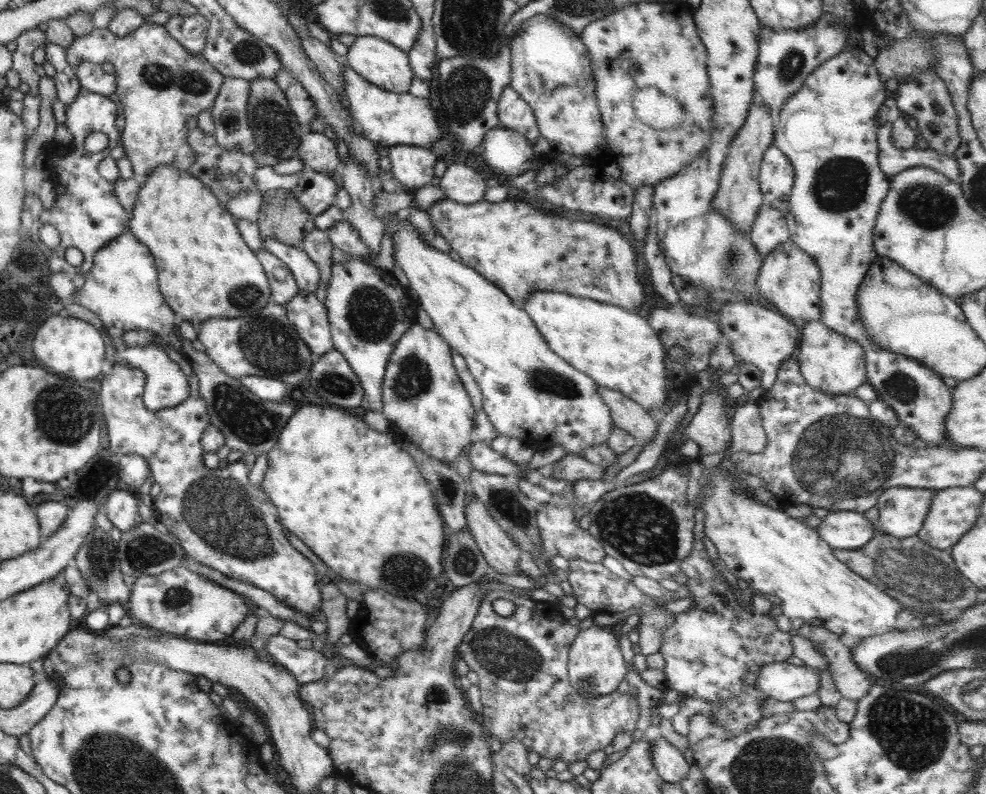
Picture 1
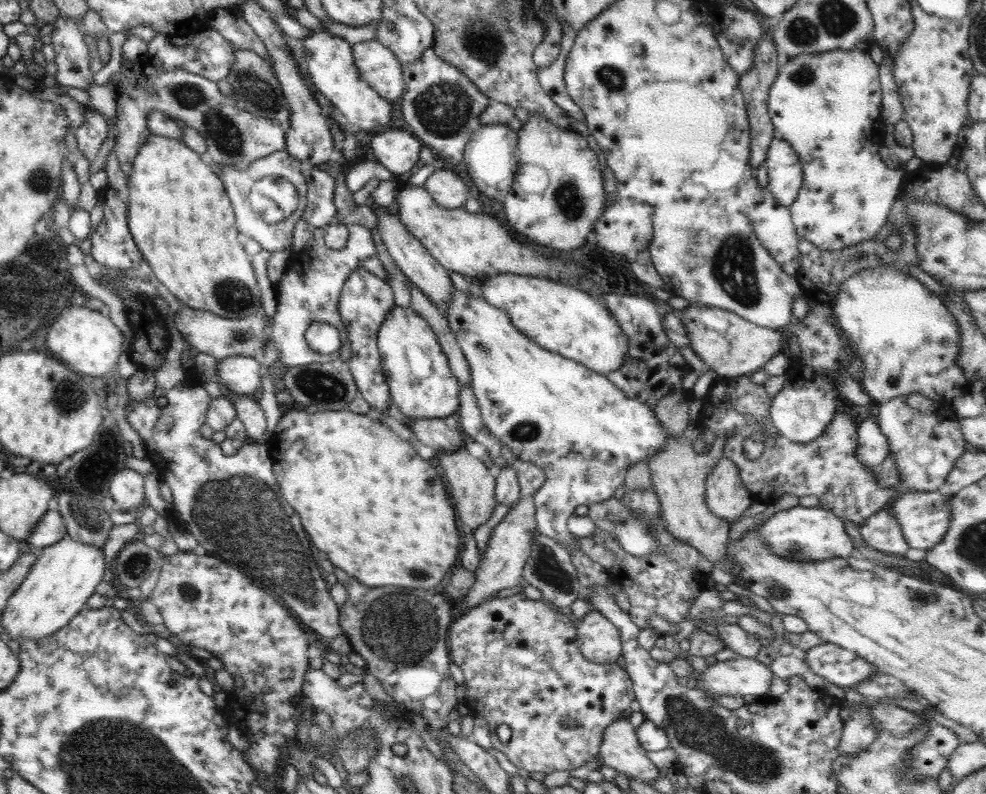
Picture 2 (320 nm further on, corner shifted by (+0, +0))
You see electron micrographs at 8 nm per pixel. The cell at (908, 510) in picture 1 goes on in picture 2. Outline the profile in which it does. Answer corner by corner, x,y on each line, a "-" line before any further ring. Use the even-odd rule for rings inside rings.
891,505
875,512
860,526
861,537
874,549
903,557
909,546

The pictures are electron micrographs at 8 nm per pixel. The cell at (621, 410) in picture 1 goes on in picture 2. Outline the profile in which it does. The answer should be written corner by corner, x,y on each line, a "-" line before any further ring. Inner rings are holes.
695,417
692,424
680,435
669,438
667,445
652,456
647,465
667,532
684,544
696,548
706,560
716,566
727,558
728,532
732,522
718,518
708,508
705,500
705,480
722,456
725,438
718,438
714,442
714,450
710,448
708,453
696,453
692,445
702,434
698,424

